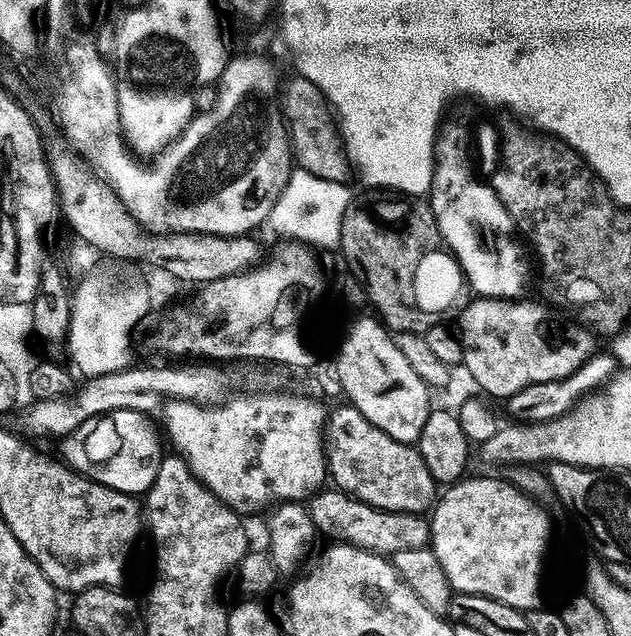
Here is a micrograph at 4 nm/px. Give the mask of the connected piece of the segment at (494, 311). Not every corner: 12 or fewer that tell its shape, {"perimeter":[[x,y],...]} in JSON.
{"perimeter":[[473,297],[461,314],[462,366],[500,400],[569,378],[597,335],[544,343],[524,300]]}

